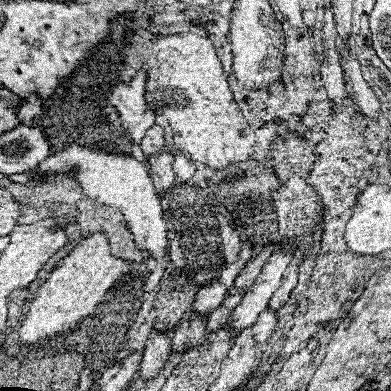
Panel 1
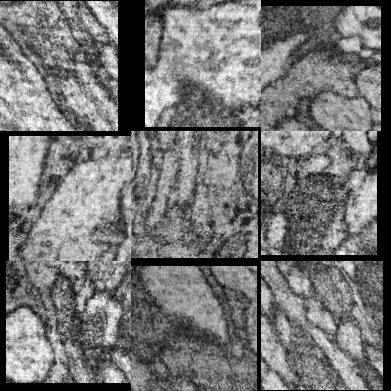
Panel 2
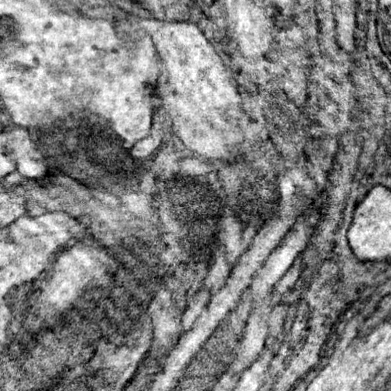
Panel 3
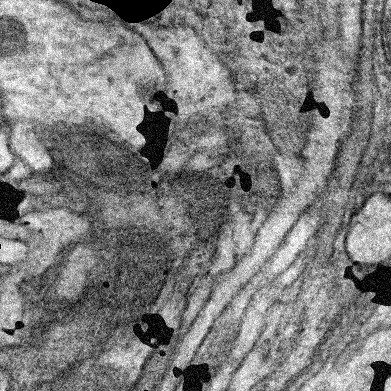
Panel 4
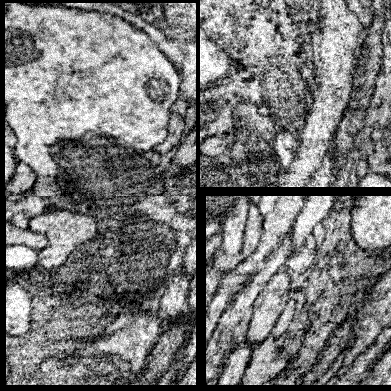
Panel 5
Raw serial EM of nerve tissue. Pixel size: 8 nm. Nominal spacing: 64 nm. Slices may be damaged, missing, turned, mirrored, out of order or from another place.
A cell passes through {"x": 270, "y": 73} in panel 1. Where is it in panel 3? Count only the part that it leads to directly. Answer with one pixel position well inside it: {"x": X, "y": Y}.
{"x": 252, "y": 31}

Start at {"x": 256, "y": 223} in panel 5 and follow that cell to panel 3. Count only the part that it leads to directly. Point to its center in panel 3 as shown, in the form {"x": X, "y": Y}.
{"x": 231, "y": 238}

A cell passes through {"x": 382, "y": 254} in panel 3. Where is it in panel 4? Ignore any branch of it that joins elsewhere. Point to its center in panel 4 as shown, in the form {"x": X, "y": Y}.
{"x": 376, "y": 234}

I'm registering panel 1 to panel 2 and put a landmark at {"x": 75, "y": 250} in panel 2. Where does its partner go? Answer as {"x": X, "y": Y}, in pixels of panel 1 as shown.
{"x": 195, "y": 113}

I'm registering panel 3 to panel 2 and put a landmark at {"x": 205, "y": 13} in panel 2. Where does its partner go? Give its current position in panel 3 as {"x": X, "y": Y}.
{"x": 69, "y": 18}

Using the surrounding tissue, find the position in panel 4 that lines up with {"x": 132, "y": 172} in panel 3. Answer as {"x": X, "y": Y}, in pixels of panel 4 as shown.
{"x": 138, "y": 175}

